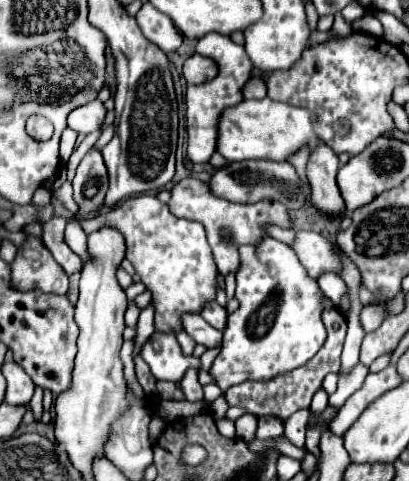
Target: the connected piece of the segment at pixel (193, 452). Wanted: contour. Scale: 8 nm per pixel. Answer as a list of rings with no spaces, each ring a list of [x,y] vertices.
[[[191,445],[191,447],[187,447],[185,453],[183,453],[183,463],[185,463],[185,465],[199,465],[205,457],[207,457],[207,451],[205,451],[203,447]]]

